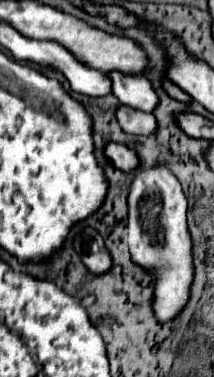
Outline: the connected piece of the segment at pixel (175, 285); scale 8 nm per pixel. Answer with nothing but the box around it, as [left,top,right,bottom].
[128,168,194,322]

